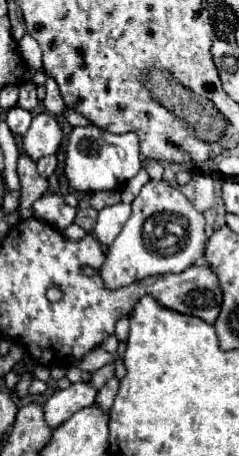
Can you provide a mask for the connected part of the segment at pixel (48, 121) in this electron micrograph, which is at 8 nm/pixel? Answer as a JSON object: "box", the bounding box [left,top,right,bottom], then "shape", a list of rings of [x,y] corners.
{"box":[22,113,62,161],"shape":[[[48,113],[36,115],[32,119],[30,129],[22,137],[24,153],[34,161],[56,153],[60,147],[60,141],[62,141],[62,129],[56,123],[56,119],[50,117]]]}

